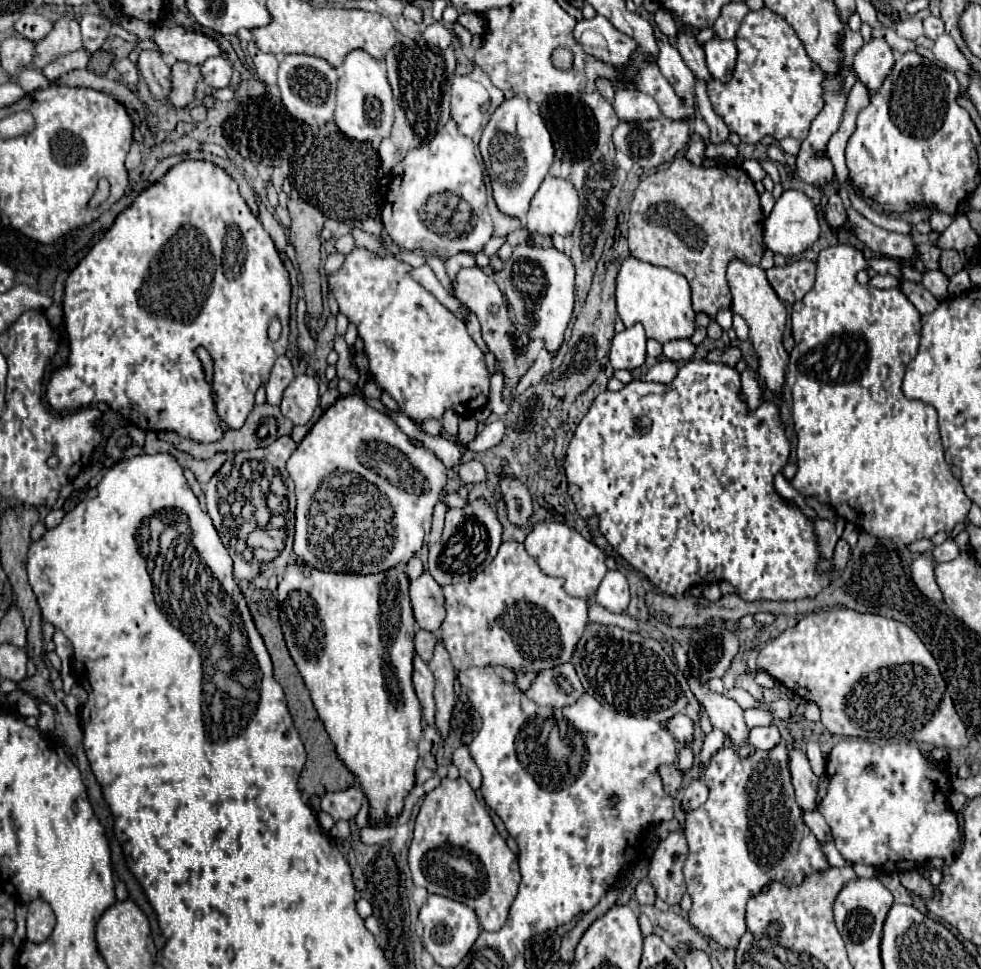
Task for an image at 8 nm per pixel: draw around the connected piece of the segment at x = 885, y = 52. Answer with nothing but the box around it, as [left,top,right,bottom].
[853,39,893,95]

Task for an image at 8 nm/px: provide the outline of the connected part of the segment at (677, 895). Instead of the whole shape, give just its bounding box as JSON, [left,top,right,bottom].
[649,833,687,905]

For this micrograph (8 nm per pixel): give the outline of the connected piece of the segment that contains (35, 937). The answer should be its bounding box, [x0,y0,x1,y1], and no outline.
[27,899,55,943]

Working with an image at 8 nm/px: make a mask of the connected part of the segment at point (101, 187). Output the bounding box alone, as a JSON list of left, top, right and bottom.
[89,179,109,208]

